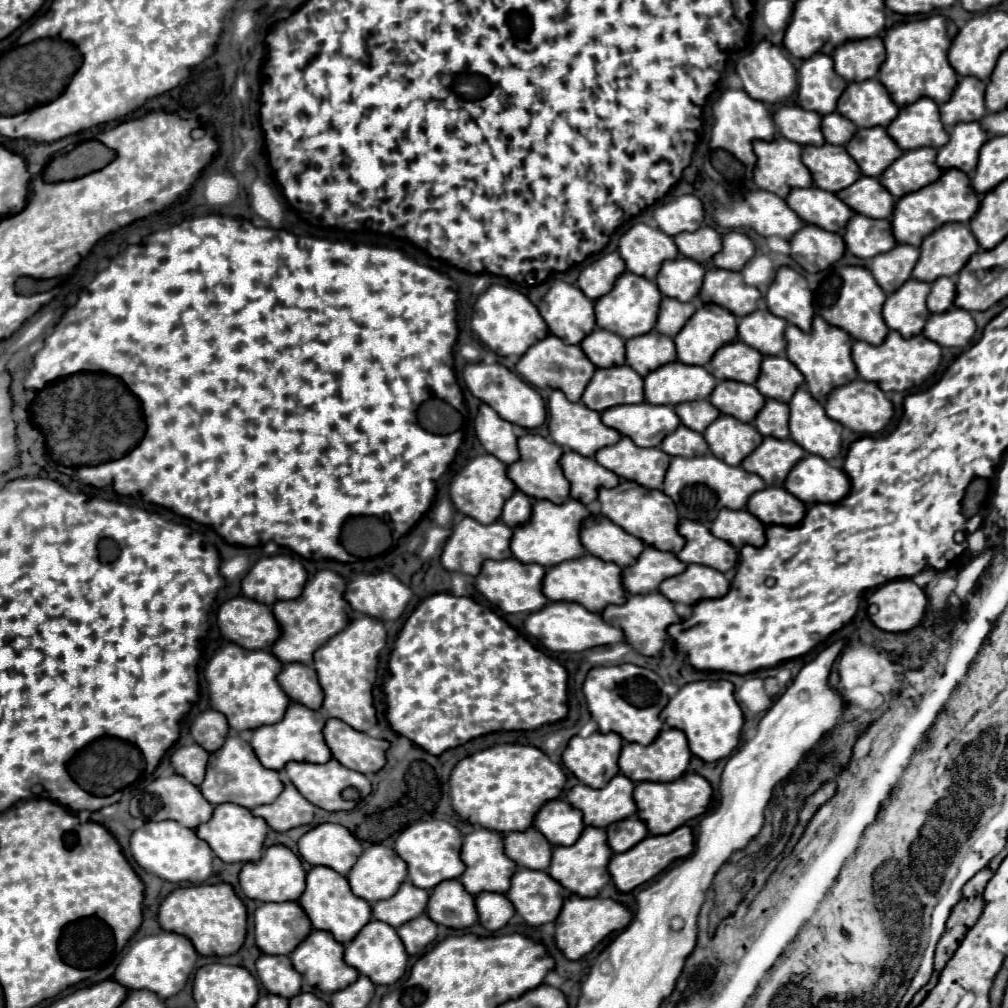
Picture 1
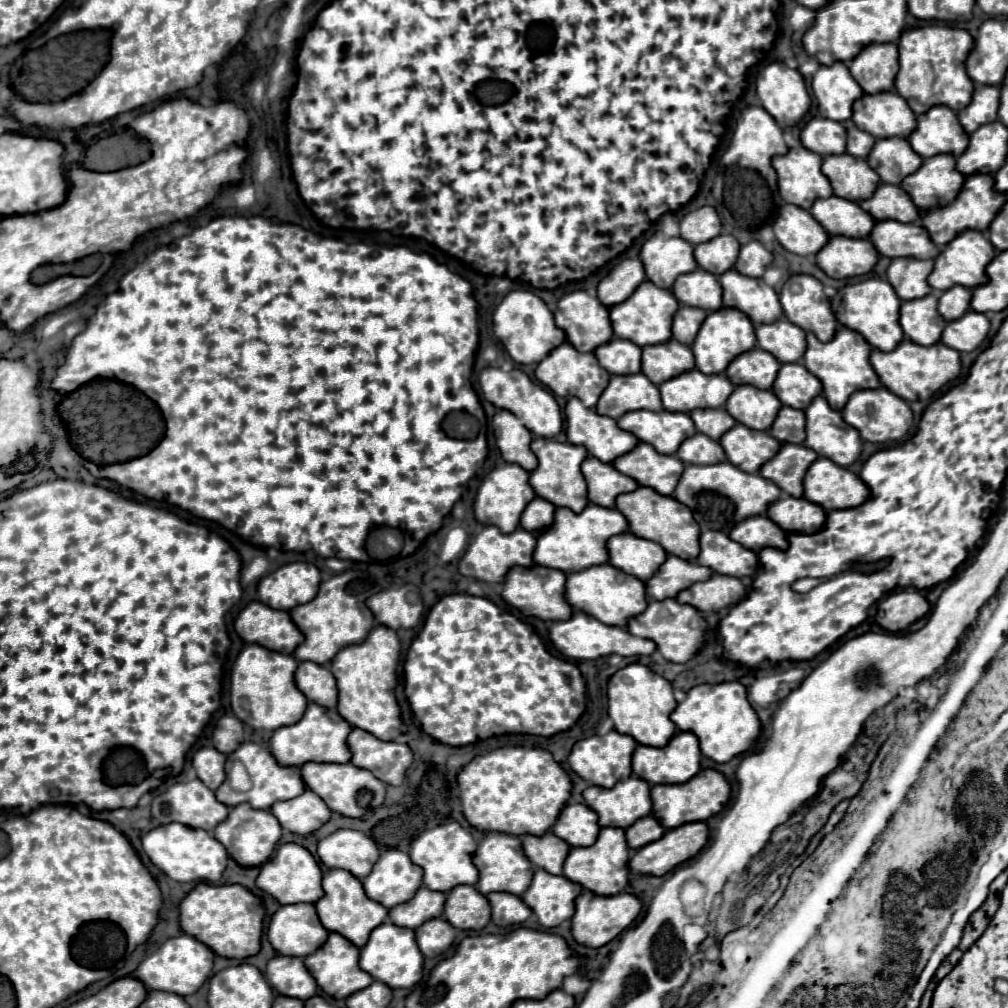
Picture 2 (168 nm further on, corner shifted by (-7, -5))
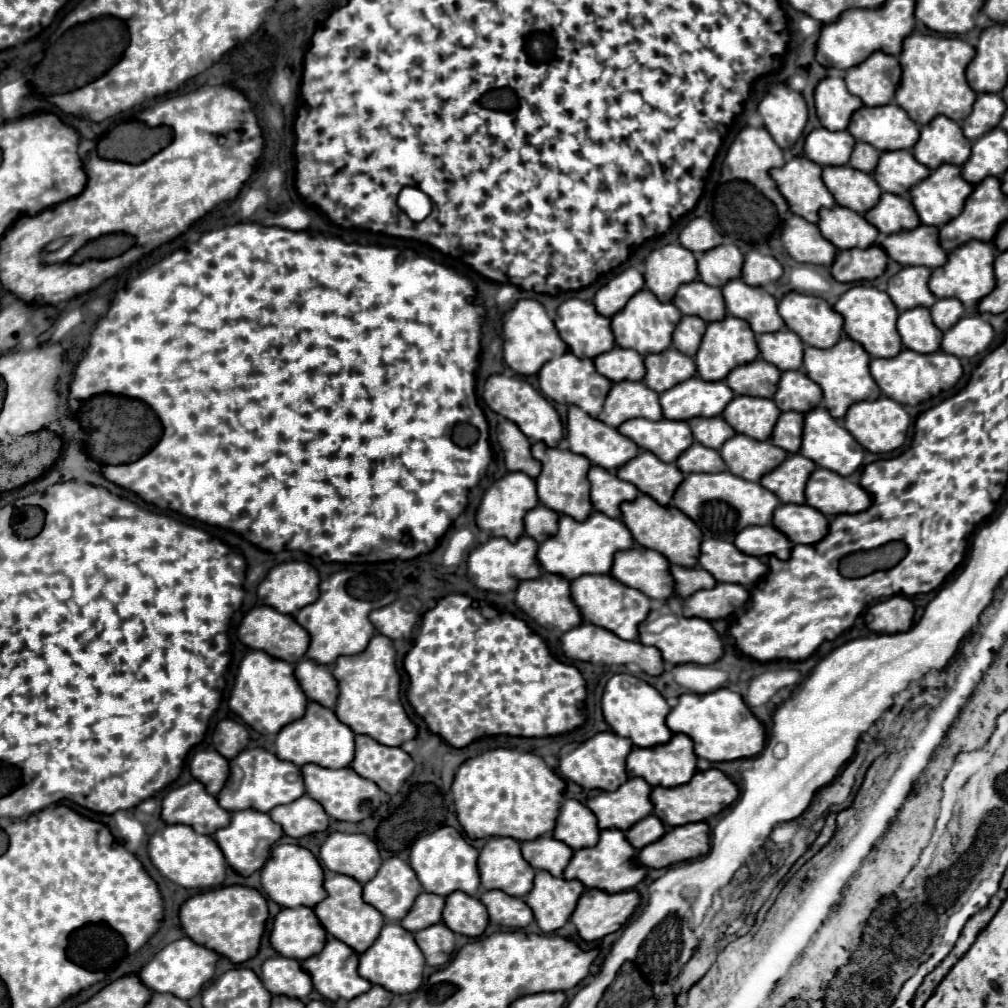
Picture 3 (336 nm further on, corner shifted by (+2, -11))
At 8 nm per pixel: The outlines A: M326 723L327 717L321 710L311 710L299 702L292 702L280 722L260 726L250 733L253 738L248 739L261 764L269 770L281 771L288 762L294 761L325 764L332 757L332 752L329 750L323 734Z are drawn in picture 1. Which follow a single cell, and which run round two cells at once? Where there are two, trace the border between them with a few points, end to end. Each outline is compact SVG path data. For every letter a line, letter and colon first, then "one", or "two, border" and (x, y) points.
A: one

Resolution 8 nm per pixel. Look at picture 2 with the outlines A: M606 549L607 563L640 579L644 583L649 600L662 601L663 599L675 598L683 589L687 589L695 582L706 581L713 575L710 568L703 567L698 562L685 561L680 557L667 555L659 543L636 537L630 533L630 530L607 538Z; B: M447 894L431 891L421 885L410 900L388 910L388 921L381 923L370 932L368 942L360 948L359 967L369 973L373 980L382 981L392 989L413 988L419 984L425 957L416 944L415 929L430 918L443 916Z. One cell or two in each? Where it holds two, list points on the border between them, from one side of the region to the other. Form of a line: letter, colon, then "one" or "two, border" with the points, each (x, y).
A: two, border (667, 555), (657, 569), (644, 583)
B: two, border (388, 921), (401, 926), (414, 930)

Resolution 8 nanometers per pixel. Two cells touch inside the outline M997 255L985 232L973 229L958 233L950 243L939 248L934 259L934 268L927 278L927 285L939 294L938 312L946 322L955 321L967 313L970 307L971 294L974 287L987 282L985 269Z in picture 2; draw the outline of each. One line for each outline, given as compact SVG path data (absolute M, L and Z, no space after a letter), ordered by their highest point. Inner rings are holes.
M973 229L963 230L950 243L939 248L938 256L934 259L934 268L927 278L927 285L937 293L946 291L953 285L974 289L977 285L987 282L985 269L996 255L997 251L992 247L985 232Z
M953 285L939 294L938 312L946 322L955 321L967 313L970 307L972 290L963 285Z

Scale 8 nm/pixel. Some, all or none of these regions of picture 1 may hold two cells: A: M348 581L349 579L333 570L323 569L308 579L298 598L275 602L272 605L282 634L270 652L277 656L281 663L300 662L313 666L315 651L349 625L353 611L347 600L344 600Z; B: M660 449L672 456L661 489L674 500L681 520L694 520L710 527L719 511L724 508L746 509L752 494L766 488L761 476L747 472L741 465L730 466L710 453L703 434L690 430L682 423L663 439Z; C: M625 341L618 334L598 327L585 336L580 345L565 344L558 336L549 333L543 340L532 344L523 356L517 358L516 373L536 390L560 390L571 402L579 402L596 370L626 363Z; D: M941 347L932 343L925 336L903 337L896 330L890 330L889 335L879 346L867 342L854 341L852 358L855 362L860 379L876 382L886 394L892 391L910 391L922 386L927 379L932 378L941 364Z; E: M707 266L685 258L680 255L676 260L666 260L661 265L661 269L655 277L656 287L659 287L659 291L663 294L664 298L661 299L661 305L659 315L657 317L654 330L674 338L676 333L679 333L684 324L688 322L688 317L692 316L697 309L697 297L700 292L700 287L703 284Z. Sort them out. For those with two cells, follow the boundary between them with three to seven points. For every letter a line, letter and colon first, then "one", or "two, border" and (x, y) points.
A: one
B: two, border (709, 453), (690, 456), (672, 457)
C: two, border (580, 345), (586, 357), (597, 369)
D: one
E: two, border (664, 297), (667, 295), (681, 301), (693, 300), (696, 302)

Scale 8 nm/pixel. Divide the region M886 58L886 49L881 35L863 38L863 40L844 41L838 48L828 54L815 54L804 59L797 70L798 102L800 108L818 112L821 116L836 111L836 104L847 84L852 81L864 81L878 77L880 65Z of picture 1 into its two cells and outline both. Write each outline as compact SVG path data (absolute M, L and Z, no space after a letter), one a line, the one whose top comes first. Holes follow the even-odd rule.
M881 35L863 40L844 41L830 55L834 69L848 83L878 77L880 65L886 58Z
M815 54L804 59L797 70L797 79L797 105L821 116L836 111L839 97L848 84L835 72L832 57L828 54Z

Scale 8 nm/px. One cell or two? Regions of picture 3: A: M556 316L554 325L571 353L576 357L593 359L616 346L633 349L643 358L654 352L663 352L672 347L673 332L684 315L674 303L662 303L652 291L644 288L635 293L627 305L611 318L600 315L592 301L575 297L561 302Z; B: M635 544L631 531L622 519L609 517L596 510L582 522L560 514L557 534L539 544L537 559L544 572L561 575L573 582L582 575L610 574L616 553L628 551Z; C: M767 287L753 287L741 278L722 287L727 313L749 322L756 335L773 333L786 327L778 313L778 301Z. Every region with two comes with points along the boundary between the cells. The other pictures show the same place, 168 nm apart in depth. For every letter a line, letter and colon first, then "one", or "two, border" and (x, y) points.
A: two, border (611, 318), (610, 327), (616, 345)
B: one
C: one

